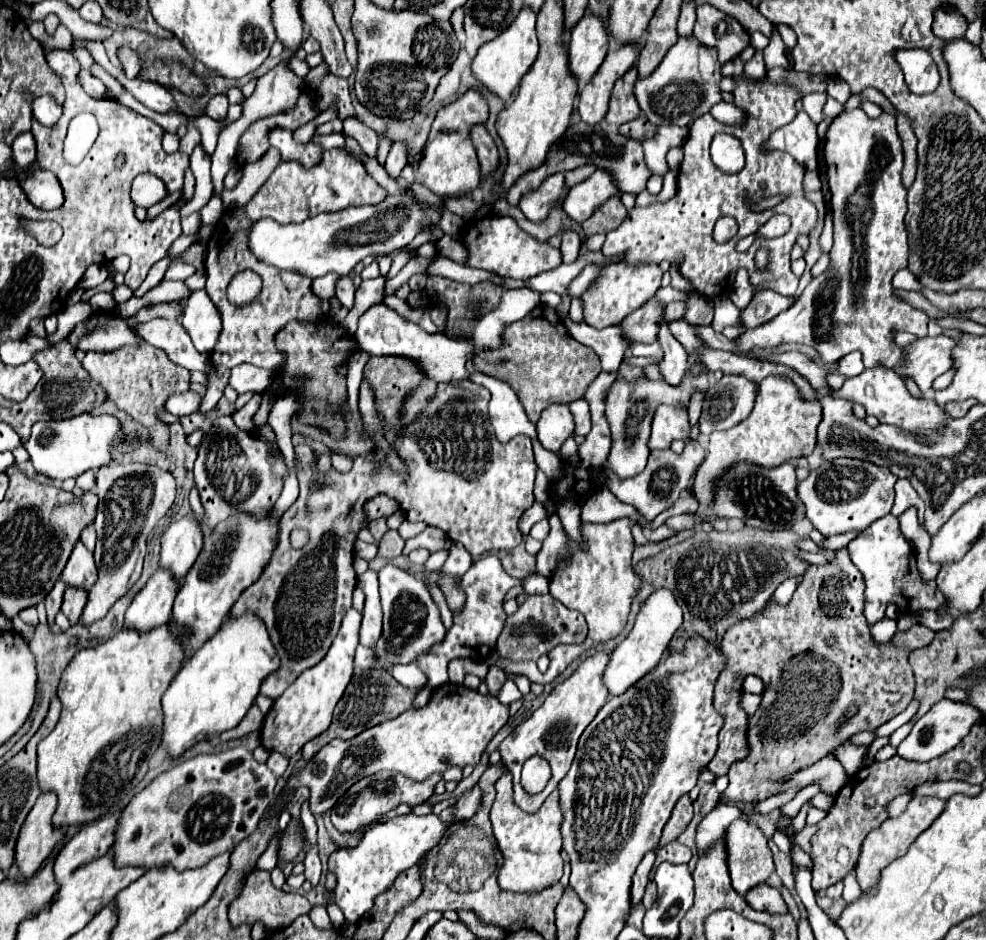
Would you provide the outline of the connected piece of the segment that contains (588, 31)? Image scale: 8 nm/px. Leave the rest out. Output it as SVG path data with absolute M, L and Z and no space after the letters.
M584 14L570 30L570 68L578 80L588 82L606 58L608 30L596 14Z

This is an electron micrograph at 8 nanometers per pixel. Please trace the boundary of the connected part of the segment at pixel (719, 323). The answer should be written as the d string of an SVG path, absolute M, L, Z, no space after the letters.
M725 297L713 298L714 318L711 326L716 332L722 332L726 326L739 324L741 310Z

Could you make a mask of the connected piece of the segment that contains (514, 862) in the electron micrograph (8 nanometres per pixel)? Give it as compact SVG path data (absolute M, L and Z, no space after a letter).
M506 770L496 782L496 798L490 810L490 820L494 828L496 842L504 854L504 864L500 868L498 884L510 892L534 892L544 890L546 886L554 884L562 876L562 834L560 822L564 820L560 810L560 794L554 790L542 808L534 814L520 810L512 798L512 774Z

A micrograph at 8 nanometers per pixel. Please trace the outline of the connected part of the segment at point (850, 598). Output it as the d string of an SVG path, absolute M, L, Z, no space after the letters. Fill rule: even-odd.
M842 548L838 552L838 558L832 558L832 566L810 566L806 570L792 600L786 606L774 604L770 598L770 602L766 602L766 606L760 612L756 612L754 618L740 620L738 624L726 630L721 642L721 653L726 658L726 668L715 684L720 694L714 694L714 706L720 714L724 714L726 722L724 728L720 730L722 736L718 752L708 764L708 770L716 776L728 774L730 786L724 792L728 800L734 802L766 800L768 794L772 794L784 784L786 776L794 774L804 766L810 766L812 762L818 762L830 753L832 748L848 740L852 734L862 730L876 730L878 726L886 724L896 714L900 714L912 702L914 674L908 664L908 652L916 650L918 646L928 646L928 642L932 642L934 638L934 632L922 624L916 624L910 630L910 634L902 632L902 644L890 642L876 644L864 622L862 608L864 608L864 580L860 570L852 564L848 550ZM820 594L840 594L840 598L844 598L844 606L840 606L840 614L836 614L836 618L828 618L828 614L824 614L824 602L820 602ZM748 674L760 676L766 684L760 710L752 718L748 718L740 706L742 682ZM852 704L858 706L858 714L846 720L842 728L834 728L840 714L844 714Z

